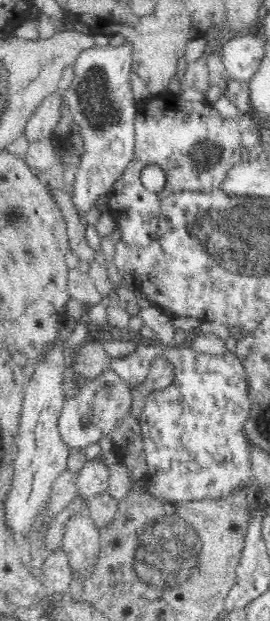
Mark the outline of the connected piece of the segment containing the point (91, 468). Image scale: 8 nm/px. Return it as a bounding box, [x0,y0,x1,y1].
[76,457,109,501]

